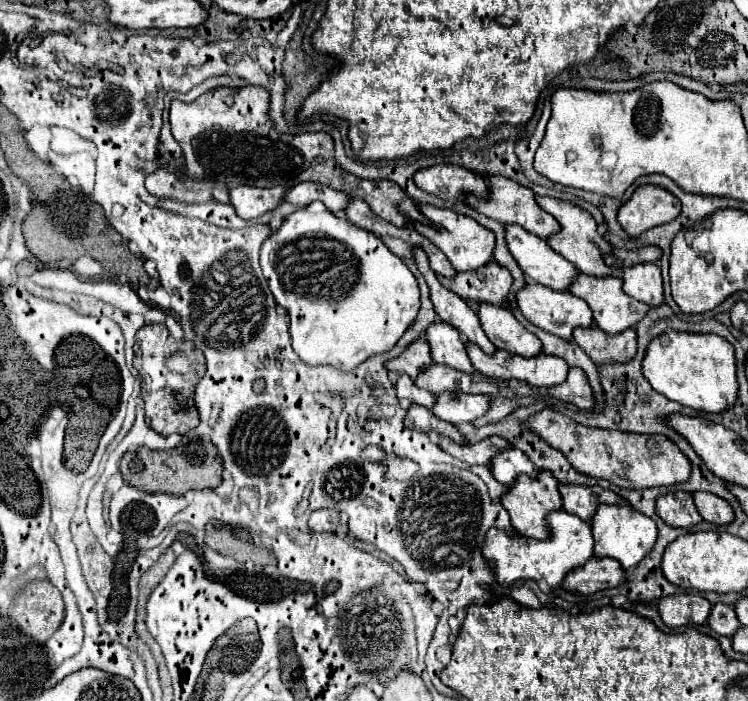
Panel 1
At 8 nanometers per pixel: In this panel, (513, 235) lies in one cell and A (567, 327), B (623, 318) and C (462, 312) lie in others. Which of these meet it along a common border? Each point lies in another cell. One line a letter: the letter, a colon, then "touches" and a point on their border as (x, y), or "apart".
A: touches (548, 286)
B: touches (574, 281)
C: apart

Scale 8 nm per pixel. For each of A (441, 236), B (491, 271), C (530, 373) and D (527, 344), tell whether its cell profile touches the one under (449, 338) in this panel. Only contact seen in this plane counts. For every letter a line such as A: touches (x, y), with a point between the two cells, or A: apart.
A: apart
B: apart
C: touches (469, 358)
D: apart

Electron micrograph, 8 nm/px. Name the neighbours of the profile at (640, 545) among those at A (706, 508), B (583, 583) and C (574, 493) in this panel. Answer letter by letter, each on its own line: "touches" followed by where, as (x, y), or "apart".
A: apart
B: touches (615, 561)
C: touches (608, 504)

